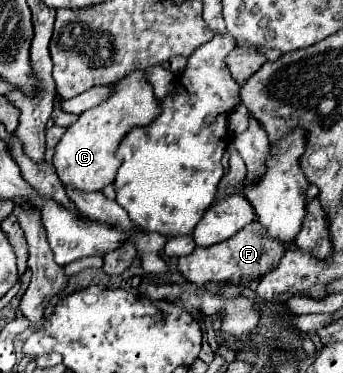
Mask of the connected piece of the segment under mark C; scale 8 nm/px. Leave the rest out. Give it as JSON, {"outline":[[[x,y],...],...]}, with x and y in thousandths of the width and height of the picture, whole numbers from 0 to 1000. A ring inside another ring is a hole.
{"outline":[[[388,190],[341,223],[341,249],[300,271],[294,282],[248,298],[230,319],[195,340],[184,373],[160,394],[155,448],[190,501],[230,507],[242,517],[294,512],[300,501],[335,485],[347,426],[335,421],[335,399],[347,394],[359,362],[394,335],[440,330],[464,308],[464,282],[452,271],[440,228],[423,217],[417,190]]]}

